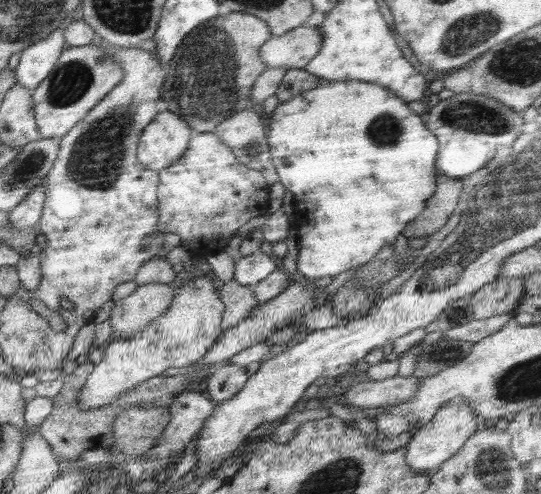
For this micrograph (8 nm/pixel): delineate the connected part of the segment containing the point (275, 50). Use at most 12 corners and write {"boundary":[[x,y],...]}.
{"boundary":[[301,26],[260,48],[267,67],[303,69],[320,51],[318,26]]}

